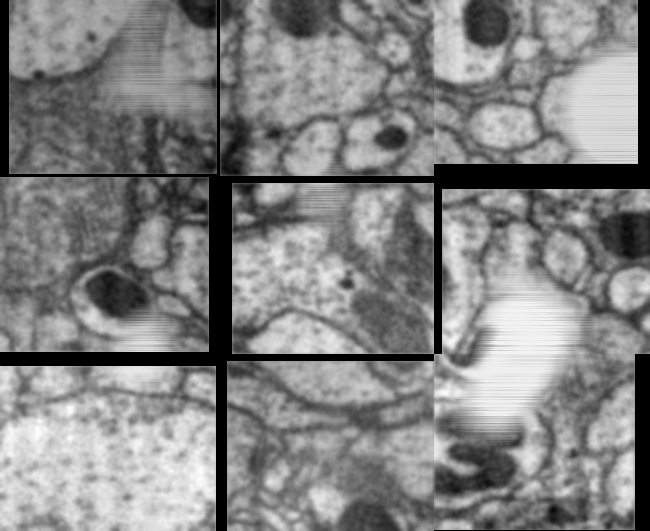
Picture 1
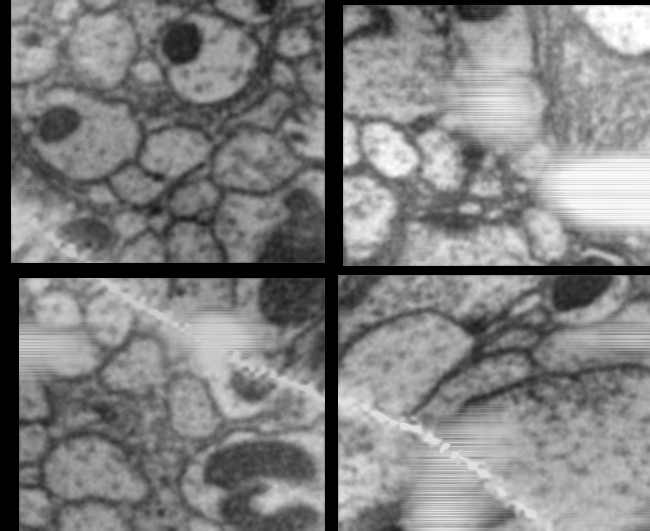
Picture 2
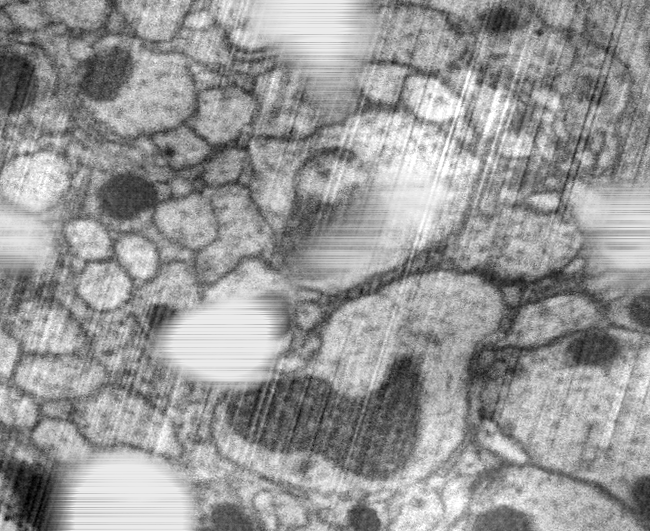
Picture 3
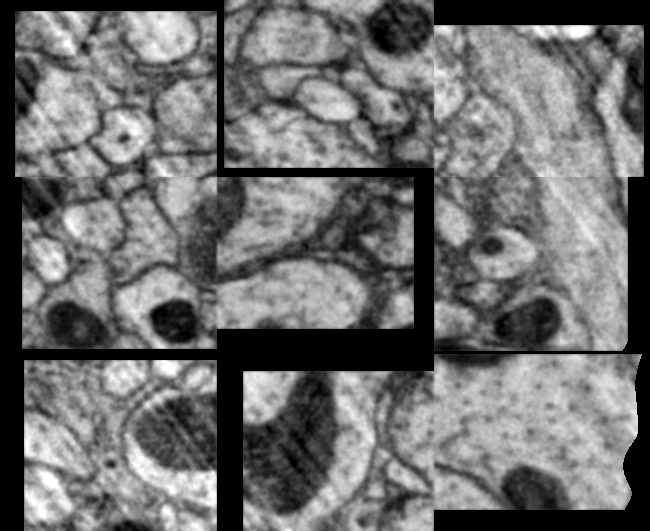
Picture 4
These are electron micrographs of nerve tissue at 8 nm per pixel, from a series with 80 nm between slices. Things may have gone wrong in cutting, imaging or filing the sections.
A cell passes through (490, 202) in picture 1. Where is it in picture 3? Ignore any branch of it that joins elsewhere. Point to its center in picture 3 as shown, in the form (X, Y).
(226, 168)

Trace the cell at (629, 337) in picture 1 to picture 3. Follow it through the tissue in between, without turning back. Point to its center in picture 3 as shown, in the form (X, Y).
(171, 308)

